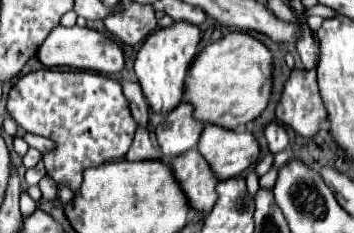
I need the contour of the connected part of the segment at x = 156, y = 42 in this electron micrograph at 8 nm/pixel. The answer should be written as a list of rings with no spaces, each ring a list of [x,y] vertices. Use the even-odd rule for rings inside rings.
[[[177,21],[165,29],[155,29],[145,39],[145,43],[139,49],[137,59],[135,59],[135,73],[137,73],[139,85],[143,89],[143,95],[149,103],[149,107],[153,109],[153,113],[167,115],[183,101],[185,75],[197,57],[199,41],[201,41],[199,27],[185,23],[185,21]]]

